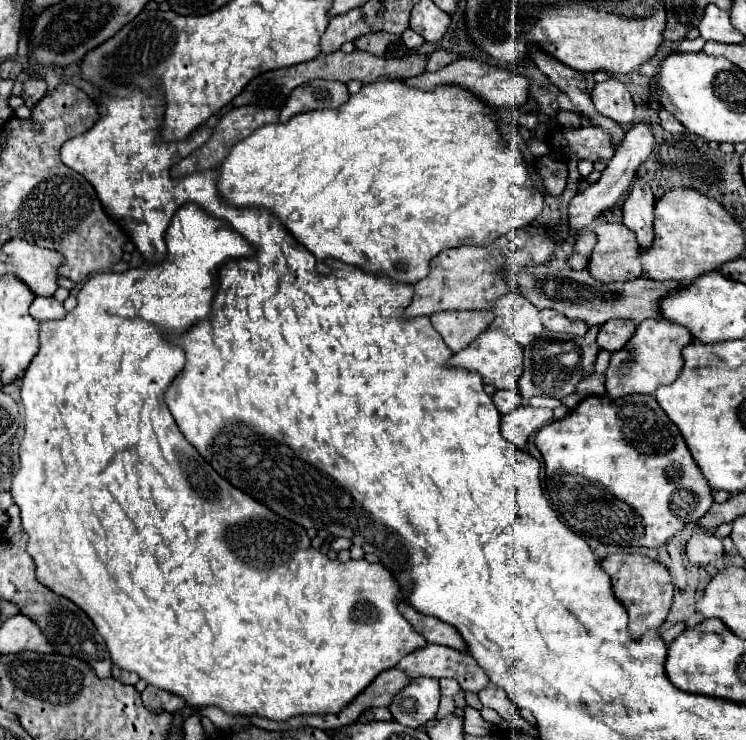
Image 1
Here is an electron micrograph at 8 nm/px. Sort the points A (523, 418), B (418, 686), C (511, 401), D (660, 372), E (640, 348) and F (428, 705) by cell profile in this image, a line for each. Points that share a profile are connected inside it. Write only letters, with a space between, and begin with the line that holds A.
A
B F
C
D E

